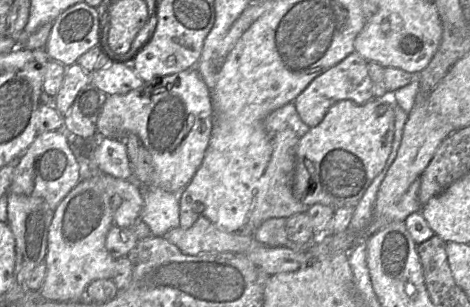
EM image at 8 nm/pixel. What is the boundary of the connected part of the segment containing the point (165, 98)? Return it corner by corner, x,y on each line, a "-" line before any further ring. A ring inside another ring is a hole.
196,68
188,69
173,75
168,75
165,77
155,78
151,81
145,82
141,87
132,90
126,94
109,95
103,105
102,111
97,120
97,136
108,137
112,139
121,139
125,141
126,136
129,134
134,134
140,138
145,148
151,155
153,170
154,170
154,183
150,185
157,185
161,189
171,192
174,194
179,194
191,181
196,171
203,162
205,151
208,147
211,130
213,126
213,106
211,100
211,90
202,80

